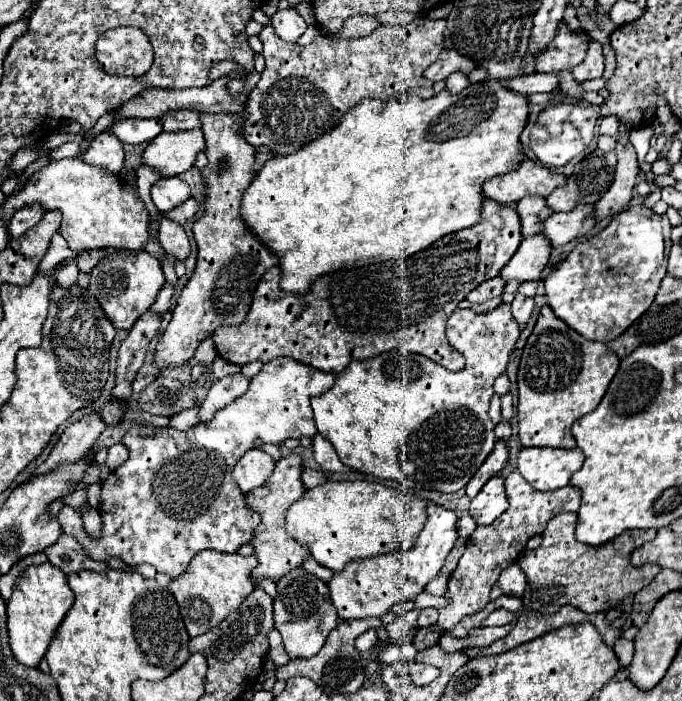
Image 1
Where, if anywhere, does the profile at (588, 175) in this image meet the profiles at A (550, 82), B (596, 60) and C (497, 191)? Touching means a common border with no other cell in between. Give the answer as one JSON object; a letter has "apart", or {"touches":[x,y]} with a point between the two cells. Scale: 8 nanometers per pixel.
{"A":"apart","B":"apart","C":{"touches":[557,188]}}

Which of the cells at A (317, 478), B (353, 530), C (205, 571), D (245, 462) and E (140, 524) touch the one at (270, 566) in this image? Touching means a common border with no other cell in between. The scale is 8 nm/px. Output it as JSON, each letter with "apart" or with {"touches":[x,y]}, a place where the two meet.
{"A":{"touches":[301,478]},"B":{"touches":[285,528]},"C":{"touches":[253,569]},"D":{"touches":[264,481]},"E":{"touches":[253,511]}}

